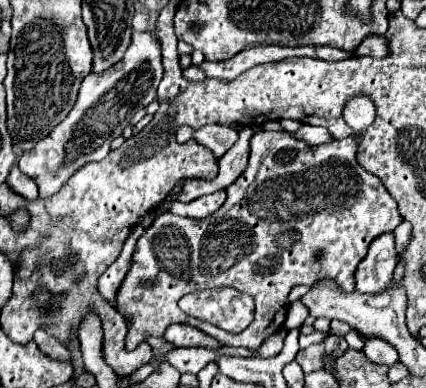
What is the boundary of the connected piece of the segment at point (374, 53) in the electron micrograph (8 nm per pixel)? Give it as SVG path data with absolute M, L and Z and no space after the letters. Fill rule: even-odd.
M367 37L359 49L355 51L357 57L375 57L375 59L383 59L387 57L389 51L389 41L385 37Z

